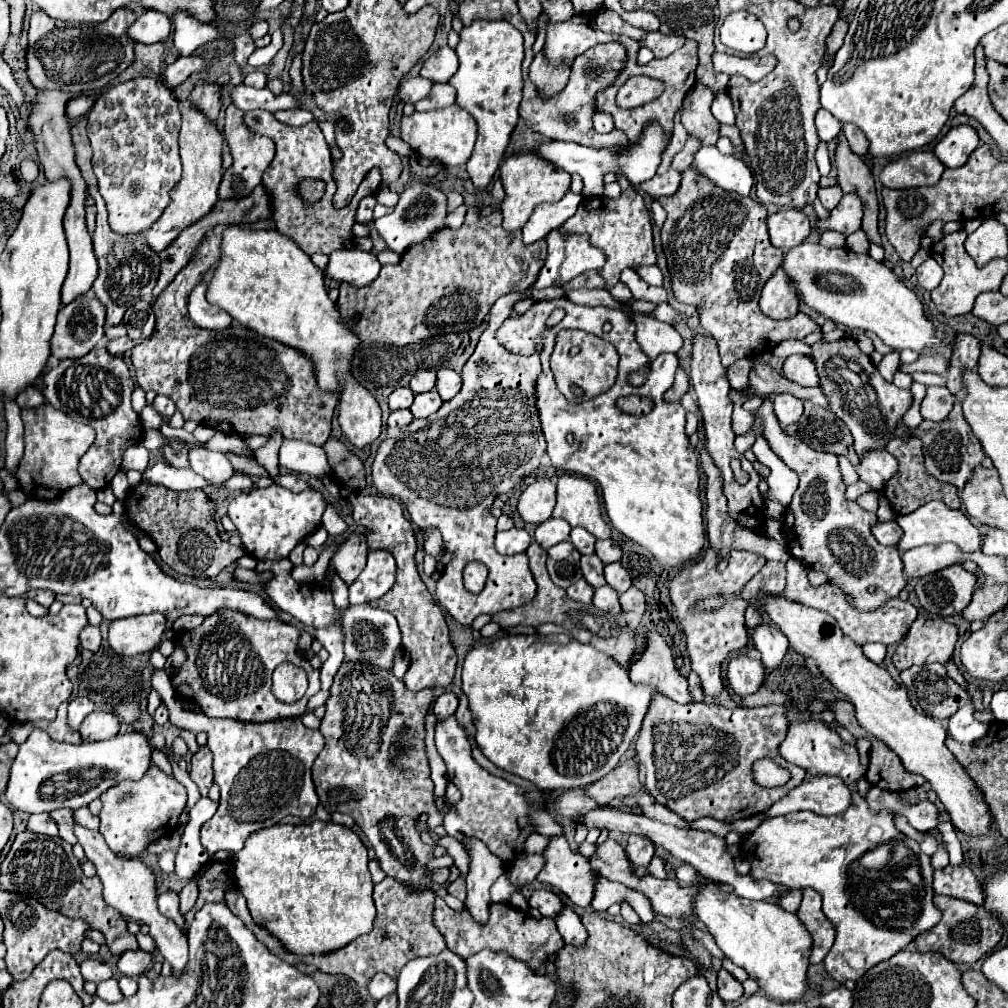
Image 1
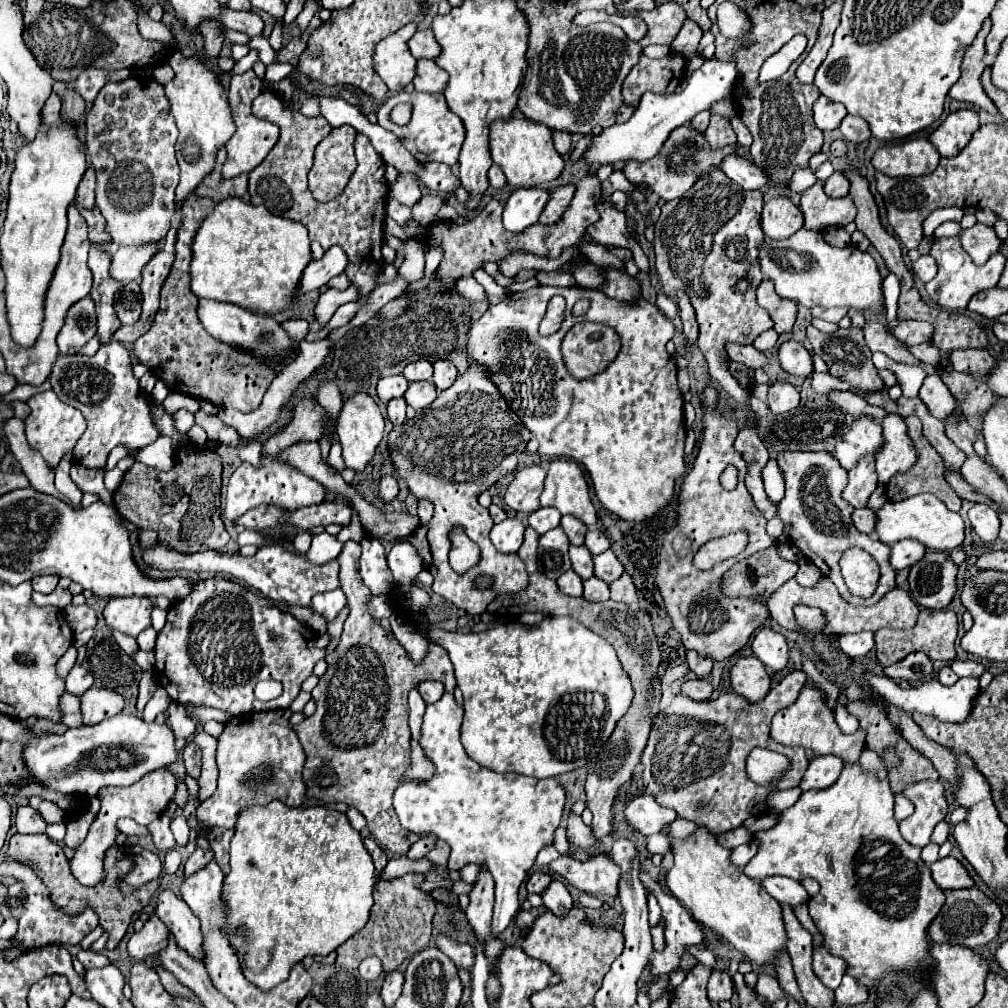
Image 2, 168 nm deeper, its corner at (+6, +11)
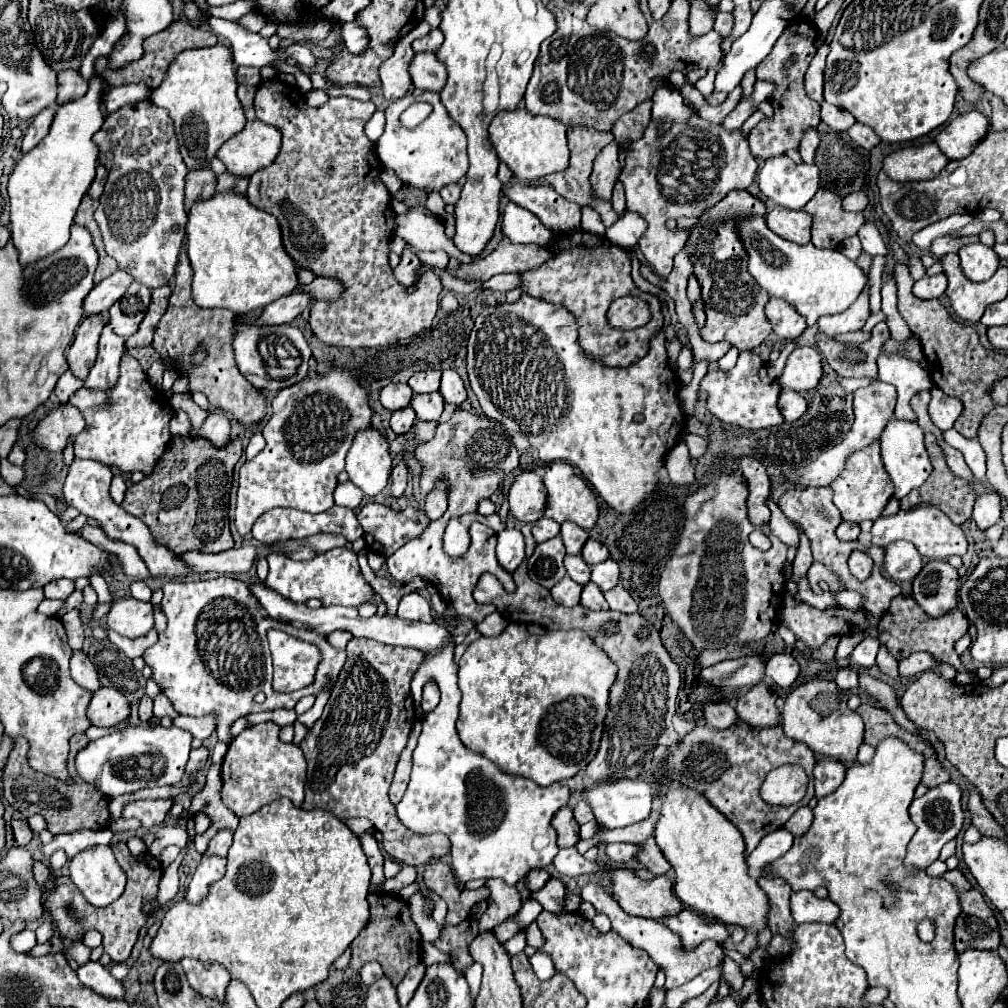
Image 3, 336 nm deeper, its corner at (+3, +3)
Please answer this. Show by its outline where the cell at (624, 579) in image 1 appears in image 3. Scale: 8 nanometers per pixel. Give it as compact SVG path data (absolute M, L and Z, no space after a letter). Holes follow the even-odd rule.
M606 559L602 561L600 565L594 565L592 567L592 581L600 587L600 591L608 591L612 587L616 587L618 583L618 577L620 577L620 569L618 569L618 563L612 561L612 559Z

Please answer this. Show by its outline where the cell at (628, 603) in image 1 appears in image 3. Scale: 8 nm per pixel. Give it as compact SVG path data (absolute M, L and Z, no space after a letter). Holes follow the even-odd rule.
M616 585L614 589L606 591L604 597L606 597L610 609L614 609L614 611L620 611L620 613L634 613L634 611L638 611L636 601L632 599L632 595L622 585Z

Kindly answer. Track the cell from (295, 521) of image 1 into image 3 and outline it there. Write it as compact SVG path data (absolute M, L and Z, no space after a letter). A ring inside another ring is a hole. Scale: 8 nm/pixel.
M332 365L328 373L304 379L294 387L282 389L272 399L274 415L262 427L262 435L266 439L266 447L252 459L246 461L240 469L240 487L238 487L238 503L236 503L236 527L240 535L250 533L252 523L268 509L274 507L294 507L308 513L320 513L334 505L334 489L338 485L338 473L344 471L344 457L360 429L368 429L372 425L374 409L368 403L368 391L344 371L344 367Z

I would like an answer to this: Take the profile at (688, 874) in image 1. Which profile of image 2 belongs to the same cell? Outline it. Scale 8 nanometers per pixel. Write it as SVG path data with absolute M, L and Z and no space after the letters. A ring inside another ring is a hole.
M655 833L651 837L647 837L647 849L651 853L661 853L665 855L669 851L669 839L665 839L663 833Z

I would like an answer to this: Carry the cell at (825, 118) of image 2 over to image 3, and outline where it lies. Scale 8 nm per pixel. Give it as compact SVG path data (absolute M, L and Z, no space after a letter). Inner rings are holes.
M822 103L822 121L834 131L848 131L856 123L854 115L850 115L846 109L828 103Z

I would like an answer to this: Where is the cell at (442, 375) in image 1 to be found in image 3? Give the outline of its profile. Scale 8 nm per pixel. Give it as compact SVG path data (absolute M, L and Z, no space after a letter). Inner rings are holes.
M452 369L444 371L442 373L442 387L440 387L440 393L444 397L446 403L452 403L452 405L462 405L466 401L466 389L464 389L464 383L460 379L460 375Z

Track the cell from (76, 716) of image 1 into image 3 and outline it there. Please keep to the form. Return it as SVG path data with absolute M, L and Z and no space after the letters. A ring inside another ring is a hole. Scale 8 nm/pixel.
M74 651L72 659L70 659L70 671L72 671L72 679L78 685L86 687L88 691L96 691L100 687L96 667L92 665L92 661L82 651Z

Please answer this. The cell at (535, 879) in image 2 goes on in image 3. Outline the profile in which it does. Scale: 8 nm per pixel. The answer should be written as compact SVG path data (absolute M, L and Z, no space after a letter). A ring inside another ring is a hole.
M532 869L532 871L528 871L528 875L524 877L526 887L528 887L528 891L530 891L530 893L534 893L534 891L542 889L542 887L546 885L546 881L548 881L548 879L550 879L550 873L548 873L546 869Z

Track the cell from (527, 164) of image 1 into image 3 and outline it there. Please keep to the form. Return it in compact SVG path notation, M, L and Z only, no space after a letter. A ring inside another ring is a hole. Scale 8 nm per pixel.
M526 109L500 111L494 115L494 119L488 125L490 141L492 141L500 161L504 161L512 169L514 177L522 183L538 181L548 173L564 171L568 167L566 131L568 131L568 127L564 127L564 123L560 123L552 117L530 115Z

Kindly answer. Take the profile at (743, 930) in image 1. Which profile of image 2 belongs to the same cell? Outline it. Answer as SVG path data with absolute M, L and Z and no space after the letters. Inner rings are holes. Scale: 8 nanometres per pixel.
M699 827L691 837L671 841L673 867L667 873L667 887L693 915L697 923L715 931L725 943L743 953L757 967L773 965L785 951L785 923L781 905L769 897L759 883L729 863L729 849L717 845L707 827Z

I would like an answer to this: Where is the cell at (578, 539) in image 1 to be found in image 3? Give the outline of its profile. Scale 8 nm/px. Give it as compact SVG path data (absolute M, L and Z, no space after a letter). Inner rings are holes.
M564 523L562 529L560 529L560 537L564 541L564 547L566 547L566 553L568 555L576 555L582 551L586 539L588 539L588 533L584 529L580 529L576 523Z

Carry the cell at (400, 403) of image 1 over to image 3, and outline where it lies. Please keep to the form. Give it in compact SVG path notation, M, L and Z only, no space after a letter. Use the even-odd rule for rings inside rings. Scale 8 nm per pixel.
M406 383L386 385L382 389L382 395L380 395L380 401L388 411L396 411L396 409L408 407L410 399L412 399L412 389Z

